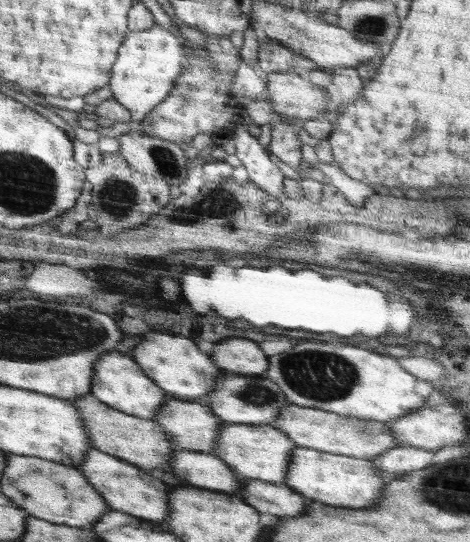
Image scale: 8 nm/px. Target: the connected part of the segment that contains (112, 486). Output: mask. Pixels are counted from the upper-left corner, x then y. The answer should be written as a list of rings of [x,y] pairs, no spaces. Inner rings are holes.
[[[94,447],[89,453],[88,461],[80,466],[80,471],[89,476],[90,483],[96,485],[98,491],[109,500],[110,507],[114,510],[150,519],[156,523],[166,520],[166,516],[170,514],[169,497],[174,488],[154,478],[153,473],[130,461],[122,460],[120,457],[112,456]]]

